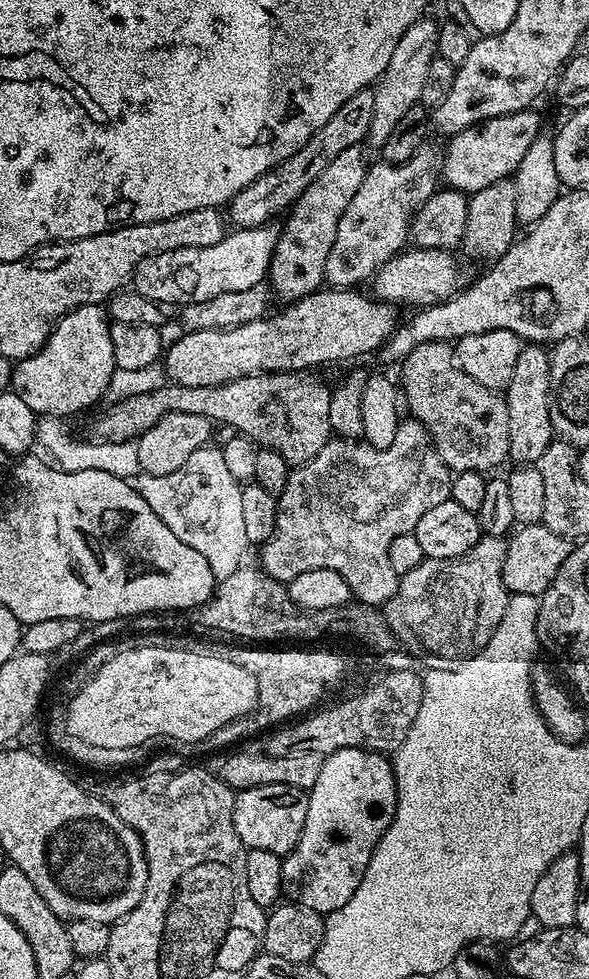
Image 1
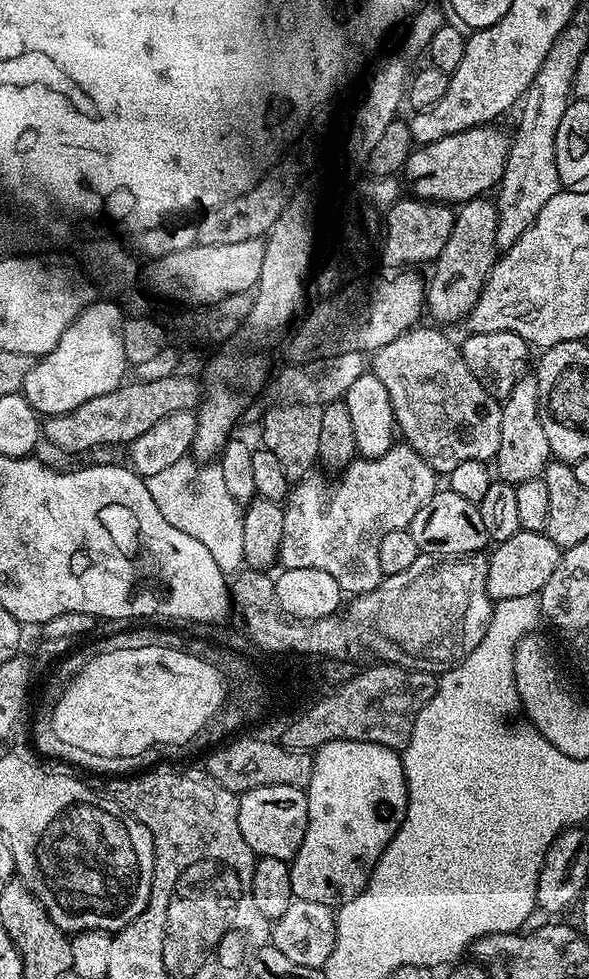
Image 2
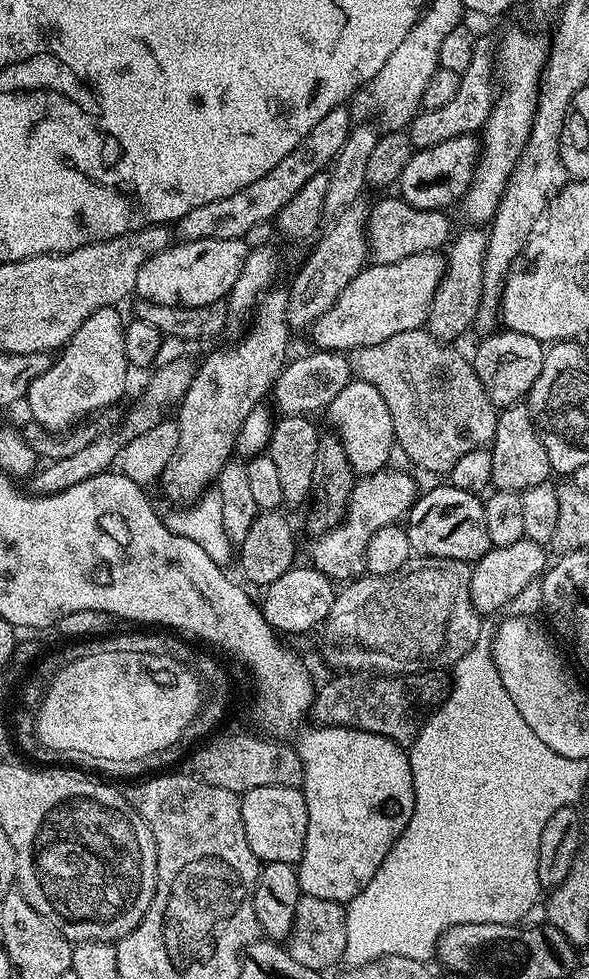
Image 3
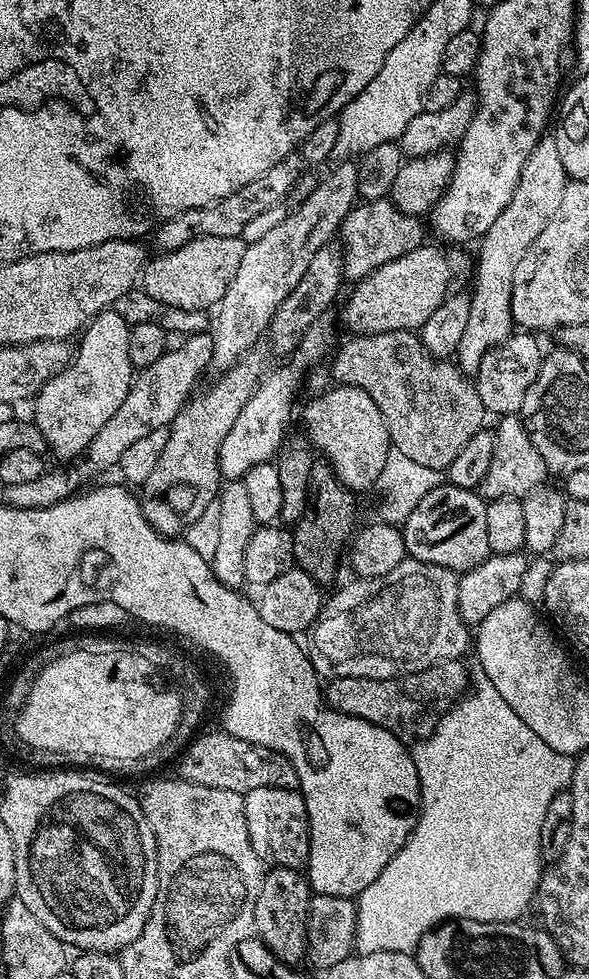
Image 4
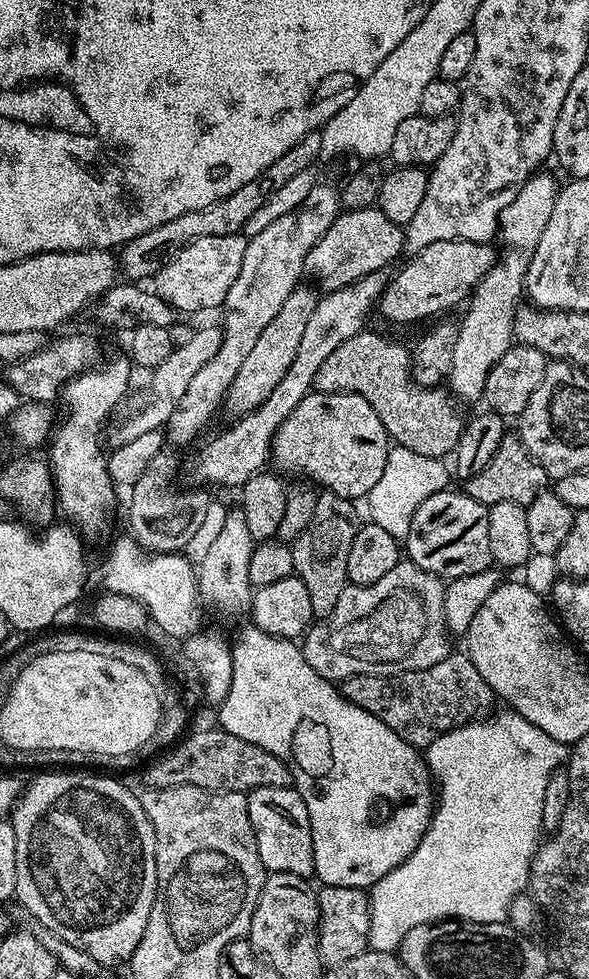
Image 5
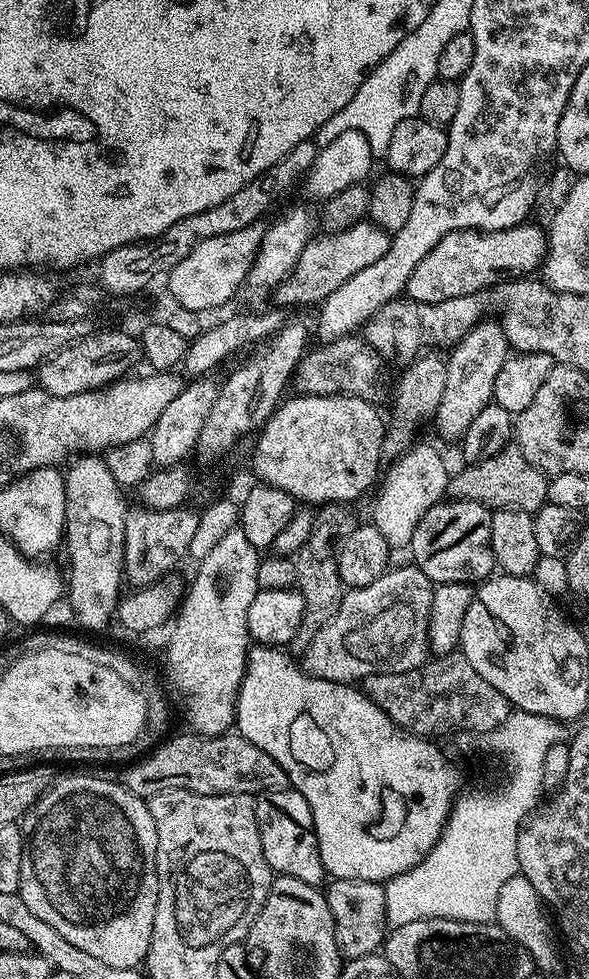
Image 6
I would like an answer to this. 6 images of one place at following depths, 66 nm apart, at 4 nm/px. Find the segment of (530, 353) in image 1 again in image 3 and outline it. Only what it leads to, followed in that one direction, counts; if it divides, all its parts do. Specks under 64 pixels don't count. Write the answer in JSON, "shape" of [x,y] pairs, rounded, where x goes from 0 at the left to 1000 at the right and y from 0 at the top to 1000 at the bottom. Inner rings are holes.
{"shape":[[[895,412],[868,413],[862,417],[847,418],[832,461],[837,499],[851,503],[886,504],[900,496],[913,496],[922,490],[939,485],[934,468],[927,464],[927,456],[920,456],[917,442],[912,441],[910,433],[903,430]]]}

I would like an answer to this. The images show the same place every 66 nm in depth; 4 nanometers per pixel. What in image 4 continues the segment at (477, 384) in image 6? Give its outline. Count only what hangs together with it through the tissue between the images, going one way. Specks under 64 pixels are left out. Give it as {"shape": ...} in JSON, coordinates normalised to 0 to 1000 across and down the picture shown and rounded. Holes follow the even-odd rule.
{"shape":[[[925,138],[895,161],[886,178],[881,179],[879,190],[874,191],[866,206],[859,208],[859,213],[846,219],[844,226],[813,246],[812,270],[808,272],[806,269],[801,280],[801,284],[806,284],[805,292],[798,294],[796,326],[771,365],[776,375],[788,383],[805,384],[830,356],[849,352],[871,340],[873,282],[900,251],[907,249],[907,244],[920,239],[927,227],[954,206],[963,185],[942,140]]]}

